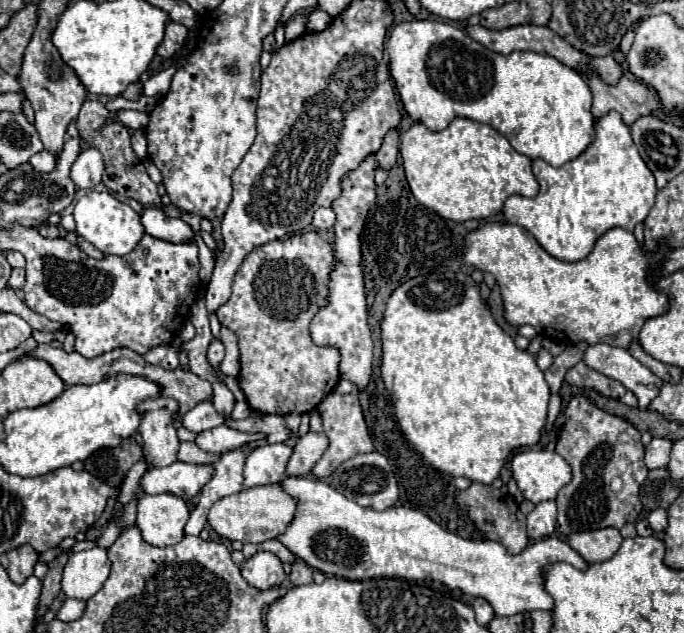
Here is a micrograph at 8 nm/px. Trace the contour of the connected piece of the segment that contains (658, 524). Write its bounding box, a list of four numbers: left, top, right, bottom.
[647,509,667,533]

